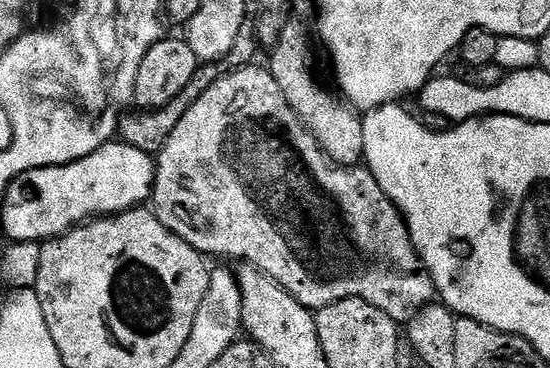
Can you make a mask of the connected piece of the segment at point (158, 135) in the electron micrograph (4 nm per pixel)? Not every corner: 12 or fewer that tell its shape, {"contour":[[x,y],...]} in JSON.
{"contour":[[246,21],[231,56],[198,66],[195,77],[158,111],[122,118],[120,142],[156,156],[183,113],[219,77],[257,55],[257,28]]}

